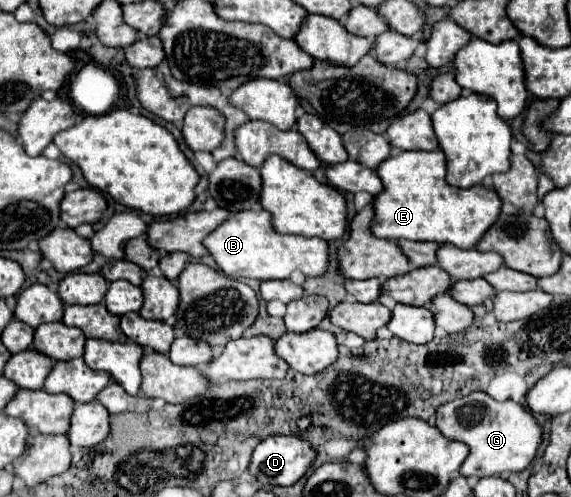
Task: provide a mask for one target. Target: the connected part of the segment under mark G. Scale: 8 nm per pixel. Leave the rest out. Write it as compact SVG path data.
M472 392L464 398L438 406L434 426L442 432L442 436L464 442L470 448L470 454L460 468L460 474L466 478L494 476L498 472L520 472L532 462L542 440L542 428L520 404L512 400L496 402L484 392Z

